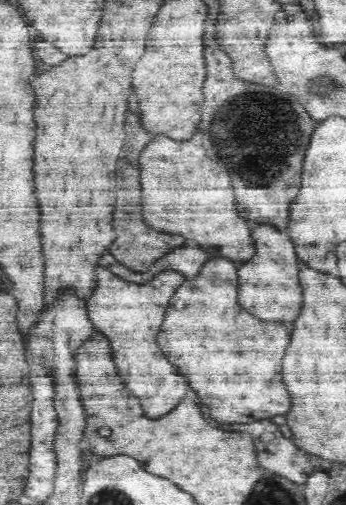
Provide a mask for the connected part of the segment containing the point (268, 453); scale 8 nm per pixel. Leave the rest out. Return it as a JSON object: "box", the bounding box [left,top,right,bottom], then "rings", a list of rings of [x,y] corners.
{"box":[246,420,316,488],"rings":[[[260,420],[248,424],[246,428],[252,434],[260,466],[280,474],[301,488],[316,472],[316,467],[308,460],[308,454],[300,450],[292,440],[288,440],[280,432],[280,426],[272,420]]]}

